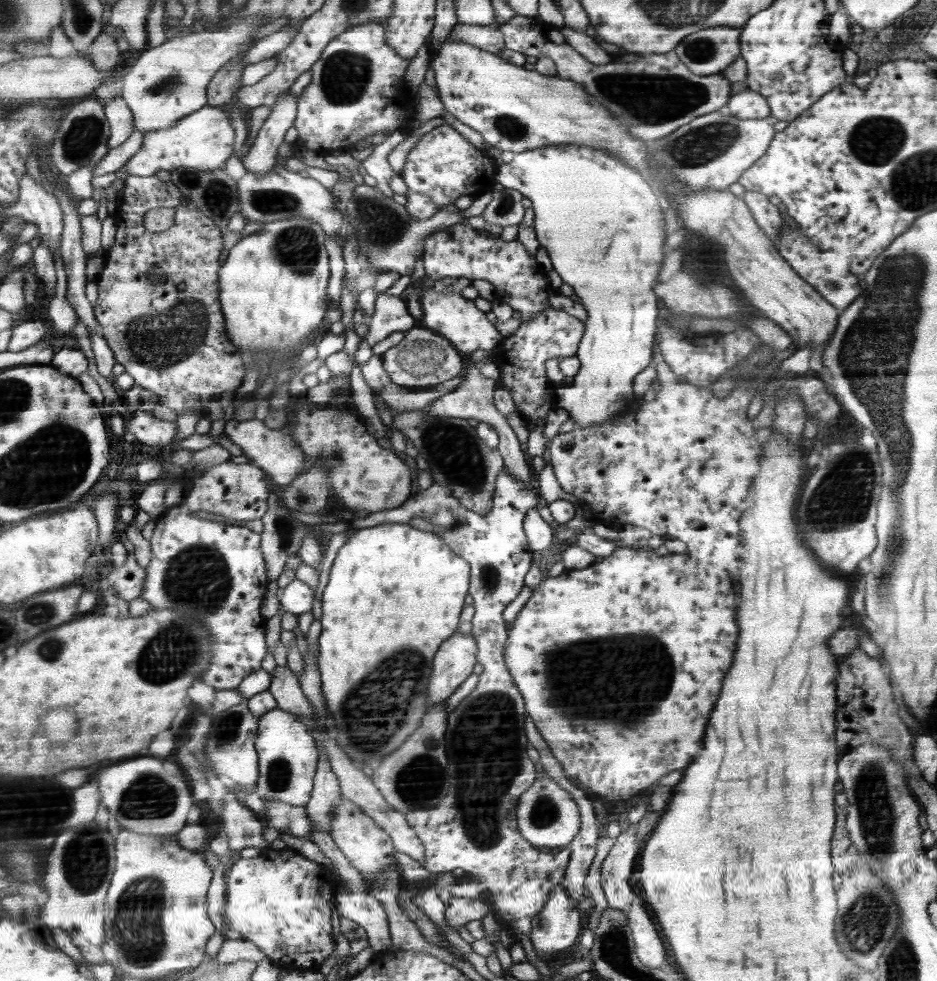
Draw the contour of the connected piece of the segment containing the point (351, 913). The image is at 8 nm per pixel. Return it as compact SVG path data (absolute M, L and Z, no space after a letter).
M340 886L334 904L340 917L353 920L367 932L370 948L375 952L389 948L389 922L381 901L370 895L352 896L352 892Z

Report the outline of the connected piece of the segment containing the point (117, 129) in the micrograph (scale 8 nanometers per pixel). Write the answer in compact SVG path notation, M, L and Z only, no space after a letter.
M123 97L114 98L110 104L107 104L106 113L112 128L110 149L114 151L136 131L135 115Z

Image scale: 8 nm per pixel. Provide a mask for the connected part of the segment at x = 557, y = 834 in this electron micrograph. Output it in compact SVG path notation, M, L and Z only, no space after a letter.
M543 777L533 782L522 794L517 806L517 828L530 844L534 846L566 847L576 837L581 827L578 805L572 795L566 792L556 781Z

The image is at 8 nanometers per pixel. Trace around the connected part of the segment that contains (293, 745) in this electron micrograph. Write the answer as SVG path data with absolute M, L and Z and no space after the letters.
M273 708L261 716L256 747L260 755L258 796L268 801L280 801L292 806L305 806L313 794L319 750L309 727L290 711Z

